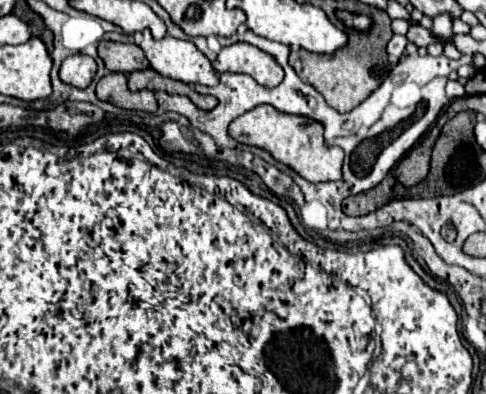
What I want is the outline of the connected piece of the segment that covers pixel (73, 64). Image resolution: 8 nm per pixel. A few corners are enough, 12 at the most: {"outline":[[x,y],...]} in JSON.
{"outline":[[87,54],[63,60],[59,76],[65,84],[87,88],[97,62]]}

